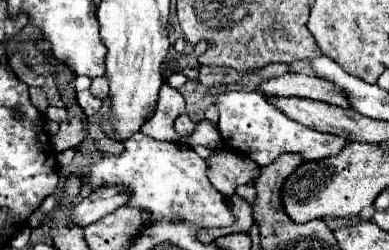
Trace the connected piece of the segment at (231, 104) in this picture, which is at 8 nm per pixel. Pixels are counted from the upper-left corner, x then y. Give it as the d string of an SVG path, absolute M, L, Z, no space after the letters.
M256 91L222 93L215 100L215 106L219 108L219 132L227 148L239 152L241 156L251 156L251 160L255 160L259 166L273 164L275 158L285 152L301 154L303 162L323 160L329 156L337 156L349 144L349 140L343 136L323 134L289 120L287 116L283 116L283 112L269 104L264 95Z

